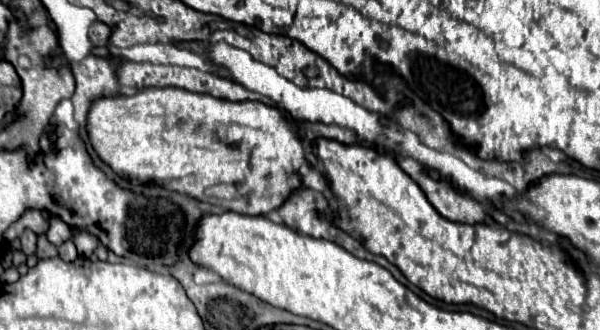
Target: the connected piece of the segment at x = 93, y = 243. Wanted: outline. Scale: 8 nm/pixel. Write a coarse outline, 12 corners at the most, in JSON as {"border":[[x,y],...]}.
{"border":[[80,231],[73,238],[78,254],[90,258],[101,244],[97,237]]}

